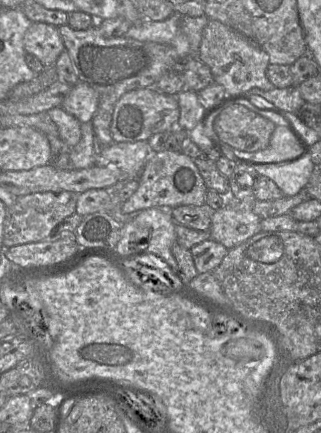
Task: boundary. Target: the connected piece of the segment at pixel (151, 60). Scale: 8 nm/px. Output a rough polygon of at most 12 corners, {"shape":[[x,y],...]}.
{"shape":[[97,25],[57,28],[79,81],[98,94],[98,150],[114,142],[115,104],[155,87],[173,47]]}

